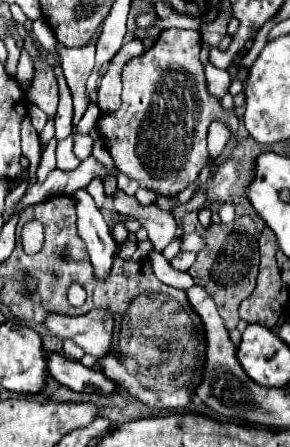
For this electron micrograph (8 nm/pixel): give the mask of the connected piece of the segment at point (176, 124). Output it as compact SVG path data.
M197 30L161 32L149 50L125 64L119 110L97 120L97 132L117 170L159 196L177 196L207 166L207 128L213 120L223 120L233 132L239 126L233 110L225 112L207 92L199 52L201 34Z

